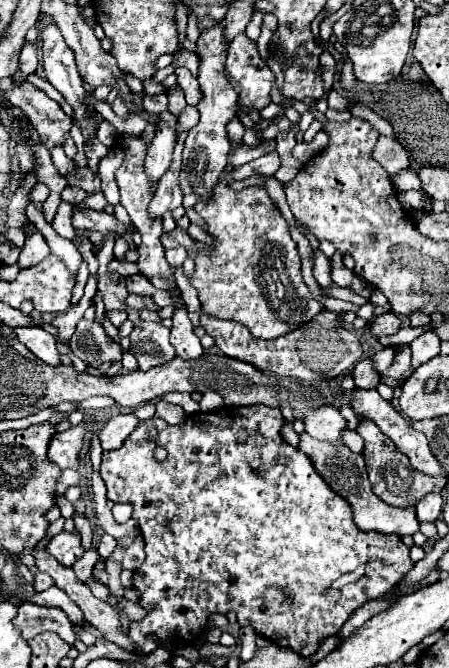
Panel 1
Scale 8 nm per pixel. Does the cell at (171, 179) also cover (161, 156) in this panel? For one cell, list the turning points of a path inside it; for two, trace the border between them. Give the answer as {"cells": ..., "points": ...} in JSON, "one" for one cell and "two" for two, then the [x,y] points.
{"cells":"two","points":[[156,187],[159,180],[163,178],[164,173],[167,173],[167,170],[171,167],[172,153],[174,152],[176,139],[178,139],[179,134]]}

